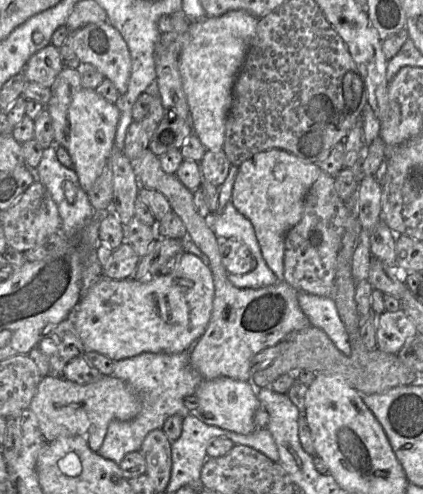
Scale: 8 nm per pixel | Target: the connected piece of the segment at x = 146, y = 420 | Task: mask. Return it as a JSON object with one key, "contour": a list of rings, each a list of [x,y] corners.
{"contour":[[[189,352],[141,353],[114,362],[112,375],[123,380],[133,389],[140,400],[141,410],[131,420],[110,422],[102,446],[97,452],[100,456],[119,464],[126,454],[140,451],[145,437],[153,430],[162,429],[168,417],[179,415],[185,418],[191,414],[191,411],[184,405],[184,399],[194,395],[204,379],[192,368]]]}

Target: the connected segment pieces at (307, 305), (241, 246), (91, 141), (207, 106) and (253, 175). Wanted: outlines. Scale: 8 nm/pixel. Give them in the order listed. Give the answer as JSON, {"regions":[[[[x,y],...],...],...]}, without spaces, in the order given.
{"regions":[[[[298,291],[298,304],[310,324],[323,330],[337,349],[346,356],[351,355],[349,336],[341,321],[336,304],[331,297]]],[[[236,238],[220,239],[219,251],[229,274],[245,274],[256,267],[256,259],[247,245]]],[[[64,67],[50,87],[52,96],[45,106],[52,118],[54,145],[64,147],[72,158],[81,188],[88,192],[100,176],[115,143],[120,112],[95,90],[81,85],[81,72]]],[[[238,10],[219,17],[206,17],[189,25],[188,43],[179,57],[179,73],[193,132],[206,150],[223,149],[233,86],[255,37],[258,20],[244,10]]],[[[278,148],[259,152],[238,167],[232,203],[252,223],[264,260],[280,281],[284,281],[286,234],[301,220],[305,196],[320,173],[318,164]]]]}

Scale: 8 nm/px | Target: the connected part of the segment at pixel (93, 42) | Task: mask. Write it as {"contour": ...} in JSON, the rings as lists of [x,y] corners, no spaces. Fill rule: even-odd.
{"contour":[[[108,22],[88,24],[71,31],[75,39],[75,54],[83,65],[91,65],[110,80],[120,95],[125,94],[131,75],[131,57],[121,34]]]}

